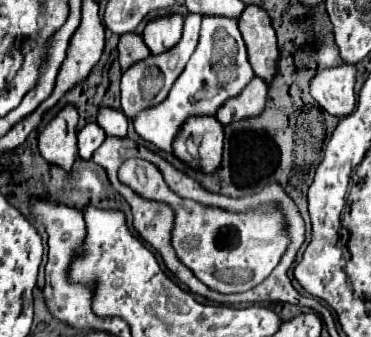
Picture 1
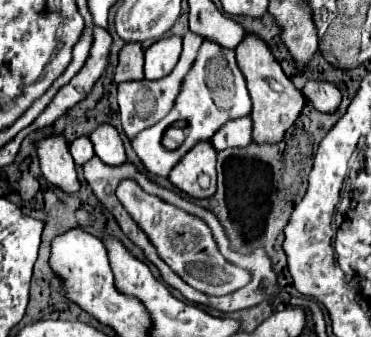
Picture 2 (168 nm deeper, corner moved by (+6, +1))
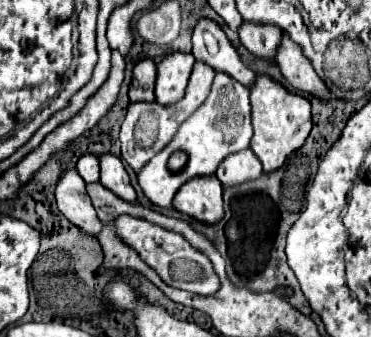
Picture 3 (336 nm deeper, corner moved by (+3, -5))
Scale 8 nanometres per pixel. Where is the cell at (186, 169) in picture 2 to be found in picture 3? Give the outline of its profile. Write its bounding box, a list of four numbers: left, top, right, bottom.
[173,176,223,224]

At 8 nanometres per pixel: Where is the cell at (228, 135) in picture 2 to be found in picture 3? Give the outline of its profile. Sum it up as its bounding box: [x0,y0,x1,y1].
[217,150,263,188]

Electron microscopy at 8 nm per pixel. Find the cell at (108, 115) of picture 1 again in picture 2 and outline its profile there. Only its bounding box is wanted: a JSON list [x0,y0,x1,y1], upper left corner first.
[90,124,126,166]

